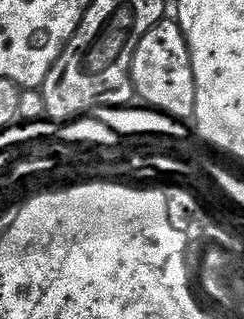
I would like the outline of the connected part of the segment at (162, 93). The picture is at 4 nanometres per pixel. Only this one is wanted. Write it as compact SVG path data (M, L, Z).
M165 17L138 41L132 58L132 90L141 104L177 121L188 121L196 113L196 82L186 37L175 18Z

